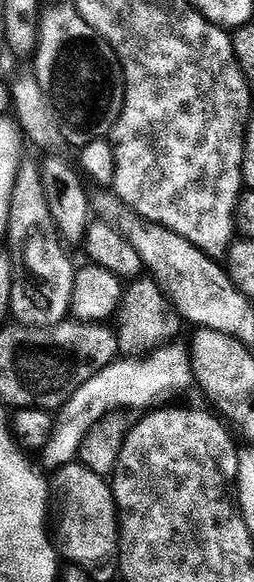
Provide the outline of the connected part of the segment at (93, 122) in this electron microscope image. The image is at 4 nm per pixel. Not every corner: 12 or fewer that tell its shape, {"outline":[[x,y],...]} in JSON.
{"outline":[[92,32],[59,49],[42,91],[74,150],[125,106],[117,52]]}

